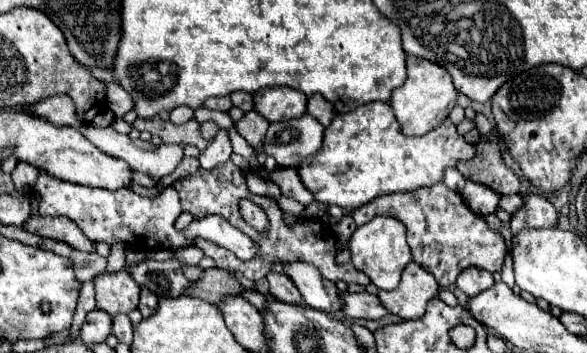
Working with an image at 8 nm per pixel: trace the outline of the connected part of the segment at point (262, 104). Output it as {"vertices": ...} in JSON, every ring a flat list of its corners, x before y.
{"vertices":[[288,87,260,89,254,93,254,109,270,123,302,117,306,113,306,103,308,97,304,97,304,93]]}

